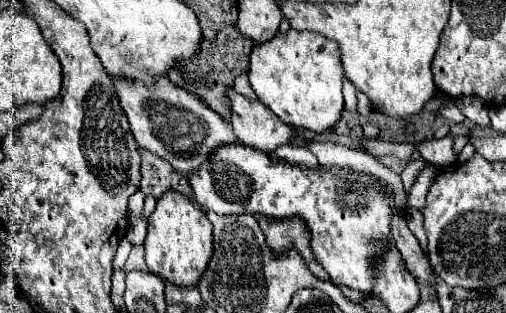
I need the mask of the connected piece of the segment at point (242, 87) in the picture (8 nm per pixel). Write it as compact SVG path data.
M244 72L244 76L240 76L238 80L234 80L234 90L236 90L238 94L242 94L244 98L248 98L248 100L258 100L258 96L254 94L254 90L250 88L248 74L246 74L246 72Z

